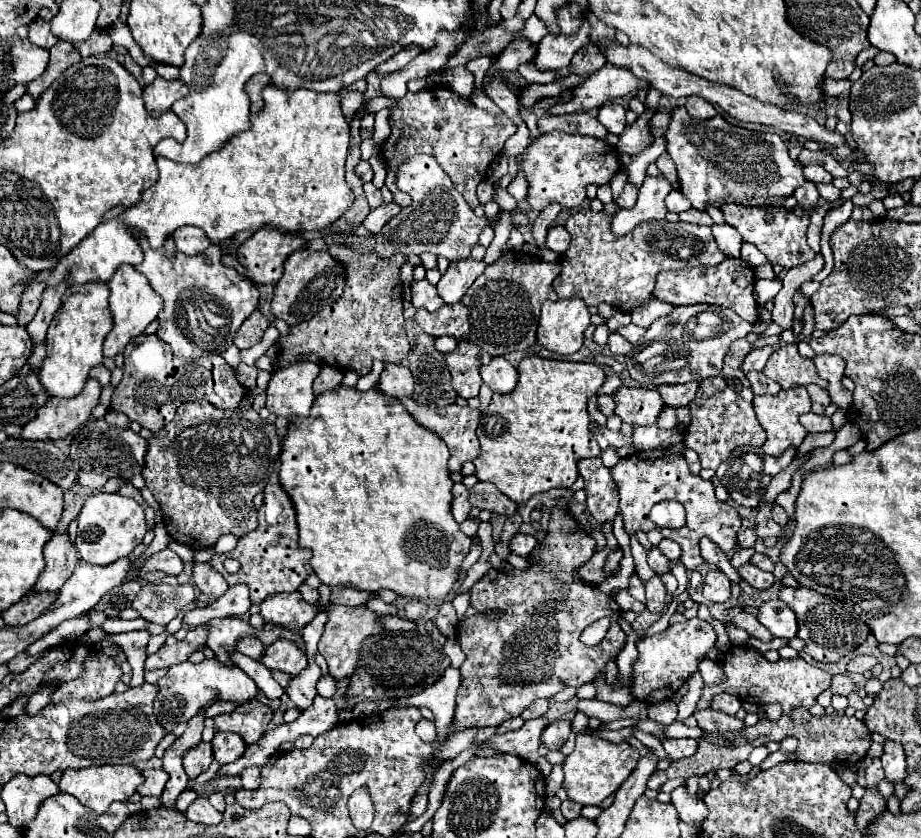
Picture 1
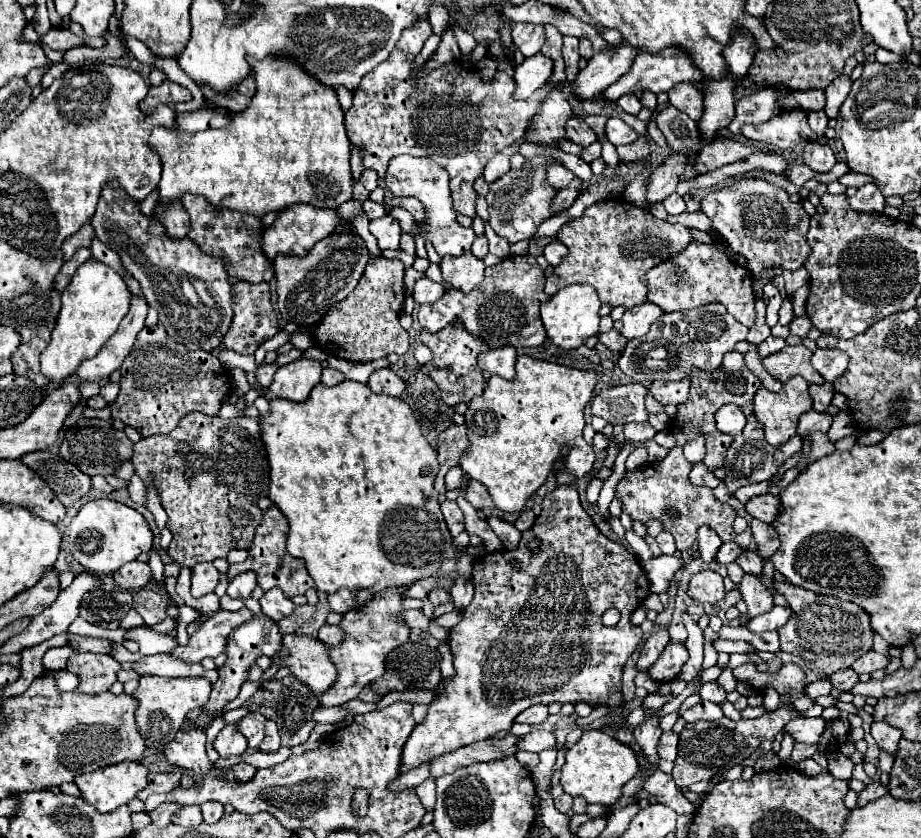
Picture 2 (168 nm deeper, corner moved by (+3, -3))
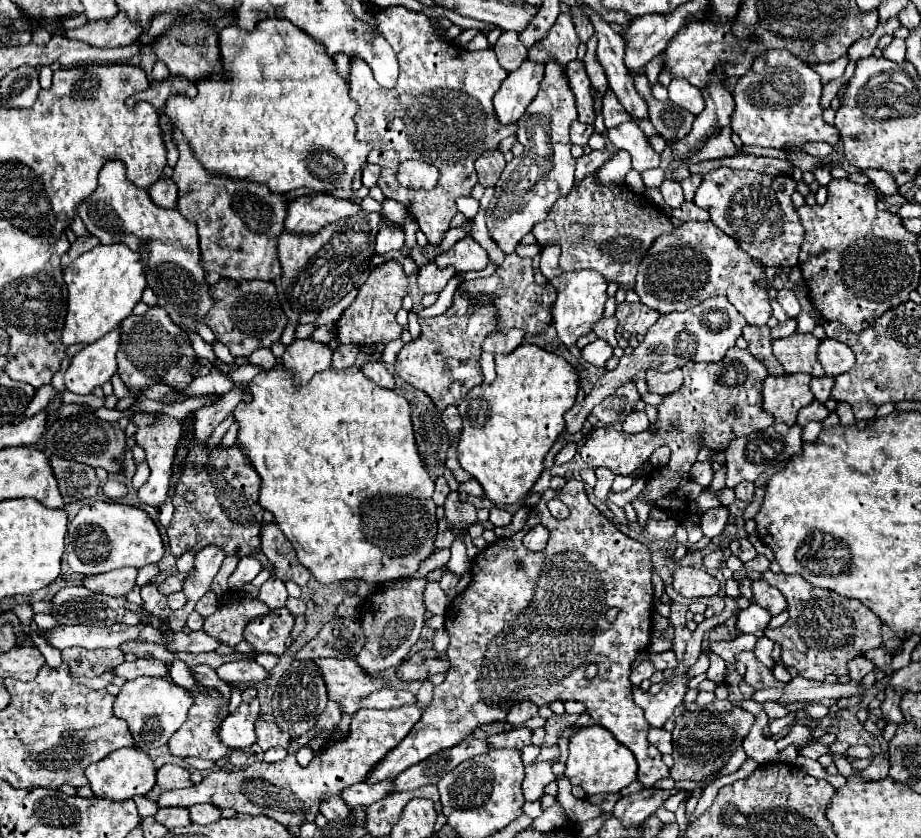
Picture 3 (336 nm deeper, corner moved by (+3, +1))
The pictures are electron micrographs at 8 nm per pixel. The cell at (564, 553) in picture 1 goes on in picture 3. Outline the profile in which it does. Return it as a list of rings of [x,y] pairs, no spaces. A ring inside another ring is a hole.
[[[568,479],[562,489],[544,491],[540,503],[530,511],[526,525],[518,533],[494,541],[472,561],[472,583],[464,593],[452,599],[448,607],[450,613],[446,613],[446,631],[450,635],[450,647],[446,651],[450,671],[446,673],[446,681],[434,687],[434,697],[424,709],[418,725],[414,725],[414,733],[410,733],[406,741],[400,741],[400,745],[370,771],[370,777],[366,777],[364,783],[394,779],[398,773],[424,761],[432,753],[458,745],[476,727],[492,721],[506,721],[506,711],[510,711],[514,703],[526,699],[536,705],[582,701],[590,717],[634,753],[638,761],[638,781],[644,787],[652,787],[656,781],[670,777],[668,767],[662,763],[662,755],[646,739],[650,725],[646,725],[642,709],[632,701],[632,685],[628,681],[632,661],[650,645],[652,637],[654,589],[650,553],[652,549],[648,545],[624,535],[588,501],[582,481]],[[550,499],[566,503],[570,517],[564,521],[554,519],[546,507]],[[536,525],[544,525],[550,531],[544,551],[528,551],[522,543],[524,535]],[[610,607],[620,609],[614,621],[606,619]],[[590,663],[598,665],[598,675],[588,681],[584,671]]]

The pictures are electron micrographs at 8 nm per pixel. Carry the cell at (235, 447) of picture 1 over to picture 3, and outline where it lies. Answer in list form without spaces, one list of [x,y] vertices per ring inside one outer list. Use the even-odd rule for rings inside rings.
[[[192,441],[190,455],[184,463],[182,477],[174,493],[174,517],[168,527],[168,543],[170,543],[172,555],[180,557],[188,549],[200,551],[206,545],[218,545],[226,555],[234,555],[238,559],[258,553],[260,527],[262,527],[262,515],[264,515],[264,509],[258,503],[258,491],[260,491],[260,477],[238,445],[232,445],[230,449],[216,447],[210,451],[206,445],[198,445],[196,441]]]

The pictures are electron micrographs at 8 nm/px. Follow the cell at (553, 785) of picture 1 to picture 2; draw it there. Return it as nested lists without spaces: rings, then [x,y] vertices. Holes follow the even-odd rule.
[[[540,729],[540,731],[532,731],[532,733],[524,735],[522,741],[518,743],[518,747],[524,749],[524,751],[540,753],[540,751],[544,751],[544,749],[556,749],[558,745],[556,745],[556,735],[554,735],[552,731]]]

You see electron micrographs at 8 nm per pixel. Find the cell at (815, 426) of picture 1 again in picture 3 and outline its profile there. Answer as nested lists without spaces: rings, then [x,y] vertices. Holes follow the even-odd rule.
[[[812,401],[810,405],[806,405],[800,413],[798,413],[798,425],[808,425],[810,421],[824,421],[830,415],[830,411],[824,407],[824,403],[820,401]]]

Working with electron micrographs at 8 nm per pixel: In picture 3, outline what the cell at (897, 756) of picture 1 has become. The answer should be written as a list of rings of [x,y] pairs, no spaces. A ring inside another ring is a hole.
[[[886,689],[884,691],[886,693],[886,699],[882,701],[882,713],[884,713],[884,719],[890,723],[890,721],[894,721],[894,723],[904,723],[904,715],[902,715],[902,711],[900,711],[900,699],[902,699],[902,691],[894,691],[894,689]]]

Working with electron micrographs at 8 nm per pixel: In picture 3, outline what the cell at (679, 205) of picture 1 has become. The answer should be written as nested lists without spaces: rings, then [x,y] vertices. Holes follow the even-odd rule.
[[[664,181],[664,183],[660,185],[660,191],[662,191],[662,197],[664,197],[666,205],[670,205],[670,207],[680,207],[680,205],[684,203],[684,195],[682,195],[680,183]]]

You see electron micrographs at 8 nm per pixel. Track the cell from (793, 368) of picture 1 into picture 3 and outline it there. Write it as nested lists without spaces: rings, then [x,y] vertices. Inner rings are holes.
[[[792,333],[786,339],[774,341],[772,349],[786,373],[810,373],[812,377],[822,377],[824,369],[816,357],[818,345],[820,339],[812,333]]]

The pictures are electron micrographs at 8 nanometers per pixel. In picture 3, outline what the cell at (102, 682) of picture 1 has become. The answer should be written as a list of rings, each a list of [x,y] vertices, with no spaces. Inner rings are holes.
[[[70,647],[62,651],[62,661],[70,669],[70,677],[98,677],[106,671],[112,671],[120,663],[124,663],[122,649],[78,649]]]

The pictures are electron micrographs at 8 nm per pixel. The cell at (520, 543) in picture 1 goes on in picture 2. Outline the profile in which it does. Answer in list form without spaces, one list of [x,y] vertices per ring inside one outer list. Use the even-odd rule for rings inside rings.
[[[490,517],[490,519],[488,519],[488,523],[490,523],[492,531],[498,535],[498,539],[502,541],[504,549],[512,551],[512,549],[516,549],[516,547],[520,545],[522,533],[520,533],[512,523],[506,523],[506,521],[498,519],[498,517]]]

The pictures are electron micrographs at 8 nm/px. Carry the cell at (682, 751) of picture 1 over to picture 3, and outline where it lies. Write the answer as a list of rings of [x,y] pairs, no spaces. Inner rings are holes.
[[[650,729],[648,741],[660,751],[660,753],[672,753],[672,737],[666,729]]]

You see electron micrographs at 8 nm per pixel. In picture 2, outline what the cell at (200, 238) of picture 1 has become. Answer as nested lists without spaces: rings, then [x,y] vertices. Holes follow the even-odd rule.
[[[182,203],[168,205],[166,209],[158,207],[156,213],[158,213],[160,221],[164,223],[168,237],[174,237],[174,239],[186,239],[188,237],[188,233],[190,233],[190,217],[188,217],[186,209],[182,207]]]

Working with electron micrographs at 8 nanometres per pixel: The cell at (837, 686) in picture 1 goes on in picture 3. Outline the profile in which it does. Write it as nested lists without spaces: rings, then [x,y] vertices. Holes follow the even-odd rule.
[[[858,655],[858,657],[854,657],[854,659],[848,663],[848,669],[850,669],[850,679],[860,681],[864,675],[868,675],[870,671],[874,671],[874,665],[872,665],[870,659],[866,659],[864,655]]]

